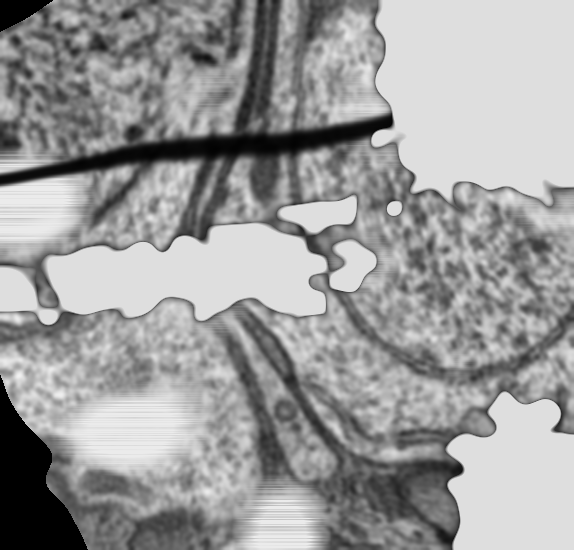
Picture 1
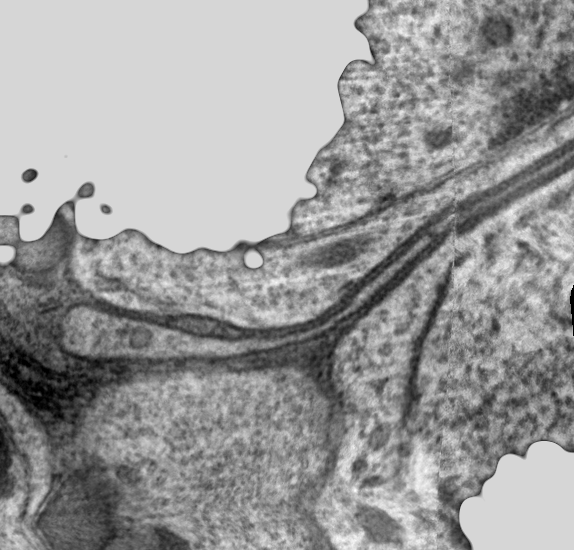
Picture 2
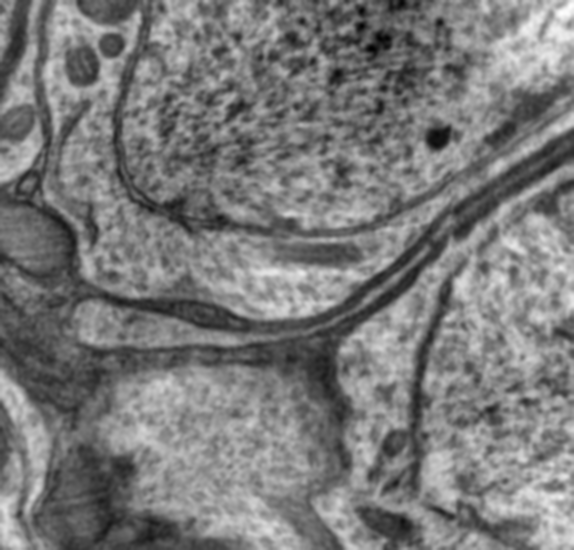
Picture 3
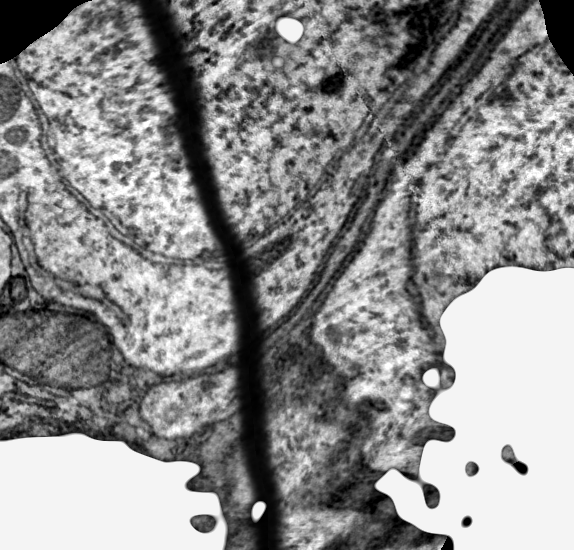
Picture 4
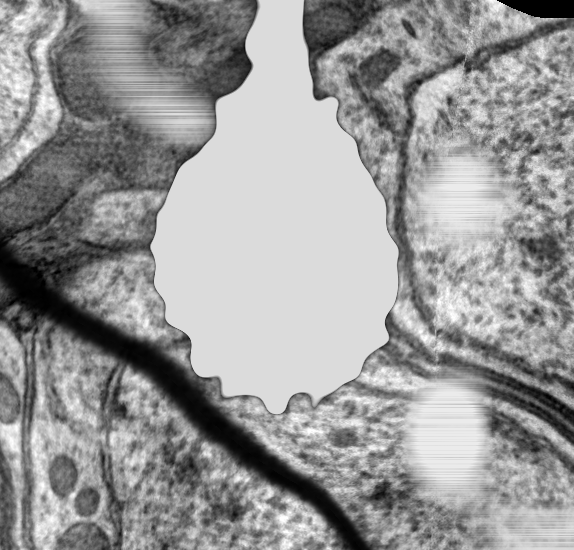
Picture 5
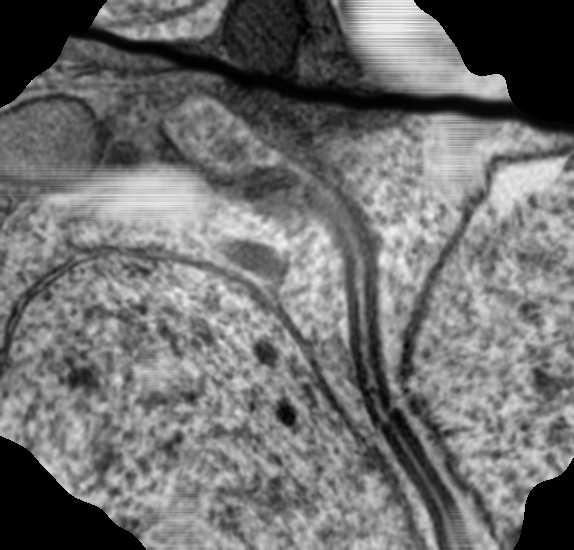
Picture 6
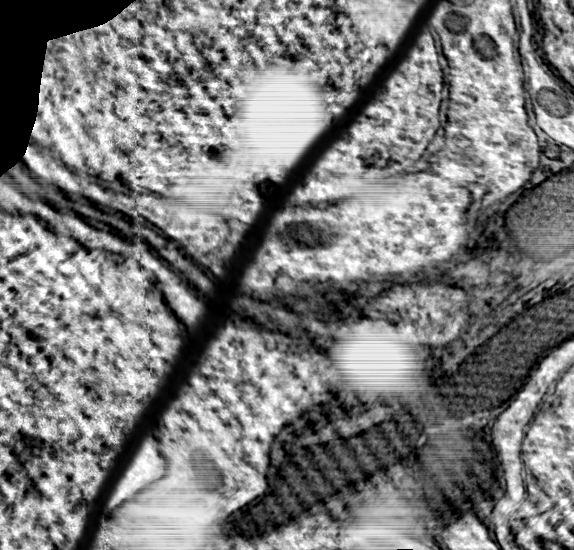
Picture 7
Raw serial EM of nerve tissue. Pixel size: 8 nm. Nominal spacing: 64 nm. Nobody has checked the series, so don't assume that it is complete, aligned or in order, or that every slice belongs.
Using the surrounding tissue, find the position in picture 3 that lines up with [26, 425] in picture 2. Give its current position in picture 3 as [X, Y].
[25, 418]

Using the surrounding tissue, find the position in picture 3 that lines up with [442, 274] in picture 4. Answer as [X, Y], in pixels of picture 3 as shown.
[447, 353]

